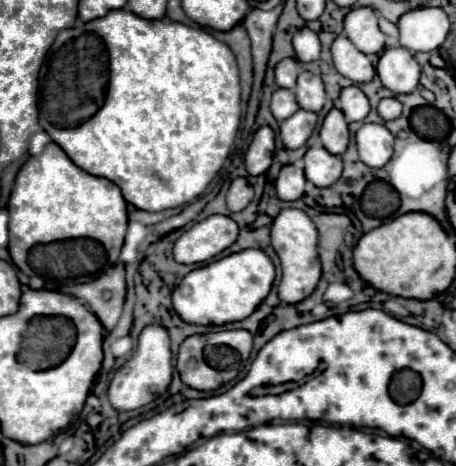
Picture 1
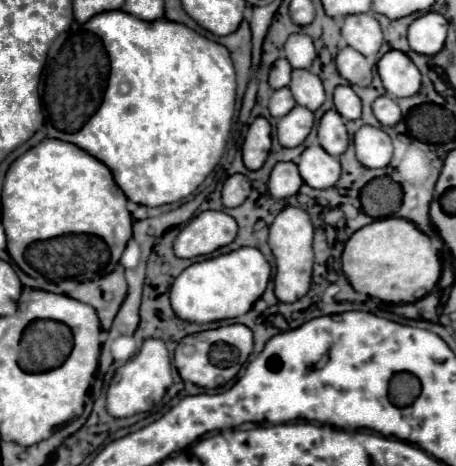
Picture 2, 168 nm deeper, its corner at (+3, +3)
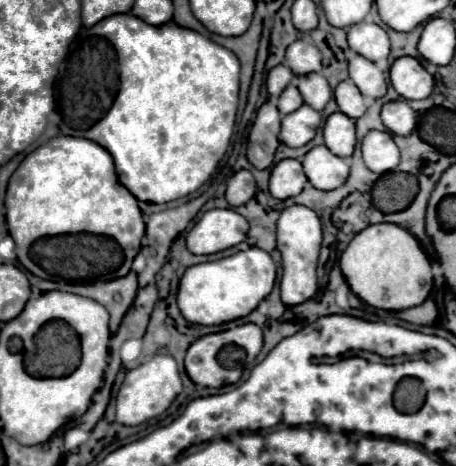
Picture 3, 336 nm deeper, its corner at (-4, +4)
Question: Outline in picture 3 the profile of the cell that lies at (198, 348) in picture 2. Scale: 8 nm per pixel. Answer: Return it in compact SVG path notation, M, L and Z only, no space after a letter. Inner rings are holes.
M241 324L223 332L215 332L215 334L207 334L201 336L199 340L195 340L185 356L185 370L189 374L189 378L195 384L201 386L209 386L209 388L221 388L225 384L235 384L243 370L253 364L253 360L257 358L257 354L263 348L263 334L261 328L257 324Z

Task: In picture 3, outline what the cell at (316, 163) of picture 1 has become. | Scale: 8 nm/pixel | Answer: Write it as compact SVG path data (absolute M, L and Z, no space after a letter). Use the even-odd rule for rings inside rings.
M323 144L313 146L305 154L303 168L305 168L307 180L319 190L335 190L343 186L343 182L349 176L347 160L331 154L331 150Z

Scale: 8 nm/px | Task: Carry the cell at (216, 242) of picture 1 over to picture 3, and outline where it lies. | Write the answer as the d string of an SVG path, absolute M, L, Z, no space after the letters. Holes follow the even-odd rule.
M209 210L187 234L187 248L193 254L215 254L245 240L247 220L235 210Z

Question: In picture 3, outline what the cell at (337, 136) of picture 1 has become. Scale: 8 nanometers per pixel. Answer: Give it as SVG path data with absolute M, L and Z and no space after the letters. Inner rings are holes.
M333 112L323 128L325 146L341 158L349 158L355 150L355 120L343 112Z

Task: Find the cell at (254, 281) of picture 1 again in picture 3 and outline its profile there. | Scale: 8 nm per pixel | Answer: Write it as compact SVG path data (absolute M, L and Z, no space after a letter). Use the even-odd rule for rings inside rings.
M249 248L233 256L189 266L181 278L177 304L183 316L193 324L213 326L221 322L231 322L247 316L257 308L257 304L269 296L275 282L275 262L261 248Z

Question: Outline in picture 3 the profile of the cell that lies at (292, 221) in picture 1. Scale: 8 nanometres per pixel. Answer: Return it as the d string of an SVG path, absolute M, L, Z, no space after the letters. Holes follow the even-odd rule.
M291 206L281 212L277 220L277 250L281 252L283 260L281 300L285 306L297 306L317 292L317 258L321 240L323 240L321 220L311 208Z

